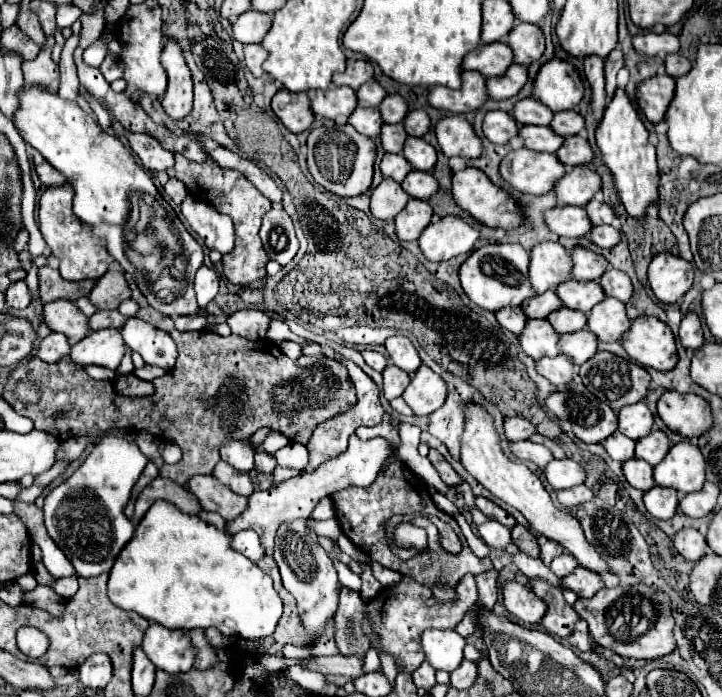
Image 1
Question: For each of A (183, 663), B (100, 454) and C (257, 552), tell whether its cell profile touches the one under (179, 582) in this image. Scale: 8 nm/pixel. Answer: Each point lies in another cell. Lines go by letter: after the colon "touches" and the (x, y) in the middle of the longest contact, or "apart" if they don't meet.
A: touches (169, 628)
B: touches (122, 549)
C: touches (240, 551)

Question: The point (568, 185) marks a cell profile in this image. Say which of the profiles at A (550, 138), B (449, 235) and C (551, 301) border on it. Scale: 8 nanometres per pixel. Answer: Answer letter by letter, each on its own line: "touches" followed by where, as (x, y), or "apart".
A: apart
B: apart
C: apart

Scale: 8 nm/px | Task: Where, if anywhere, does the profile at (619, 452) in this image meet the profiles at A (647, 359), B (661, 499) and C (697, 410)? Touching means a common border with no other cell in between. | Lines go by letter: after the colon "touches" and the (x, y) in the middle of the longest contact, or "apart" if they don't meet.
A: apart
B: apart
C: apart

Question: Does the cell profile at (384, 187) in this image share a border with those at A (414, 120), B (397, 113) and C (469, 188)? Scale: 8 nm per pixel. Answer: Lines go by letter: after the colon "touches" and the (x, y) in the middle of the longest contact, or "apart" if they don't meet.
A: apart
B: apart
C: apart

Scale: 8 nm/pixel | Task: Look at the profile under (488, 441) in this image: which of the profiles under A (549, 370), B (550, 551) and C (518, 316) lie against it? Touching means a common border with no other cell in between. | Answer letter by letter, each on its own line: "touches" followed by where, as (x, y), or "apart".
A: apart
B: touches (550, 539)
C: apart

